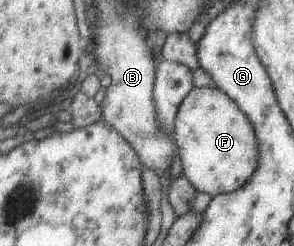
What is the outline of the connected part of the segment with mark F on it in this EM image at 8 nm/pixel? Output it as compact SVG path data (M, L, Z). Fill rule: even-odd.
M193 87L179 104L172 129L184 178L191 187L210 198L242 188L255 173L258 143L247 116L231 98L214 87Z

